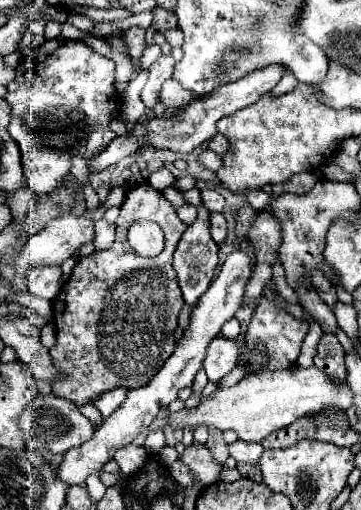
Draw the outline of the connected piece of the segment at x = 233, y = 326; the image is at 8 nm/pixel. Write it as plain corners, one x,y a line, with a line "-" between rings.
229,319
229,321
223,325
223,329
221,329
221,335
227,337
227,339
237,339
239,333
241,333
241,329
239,329
239,321
237,321
237,319

